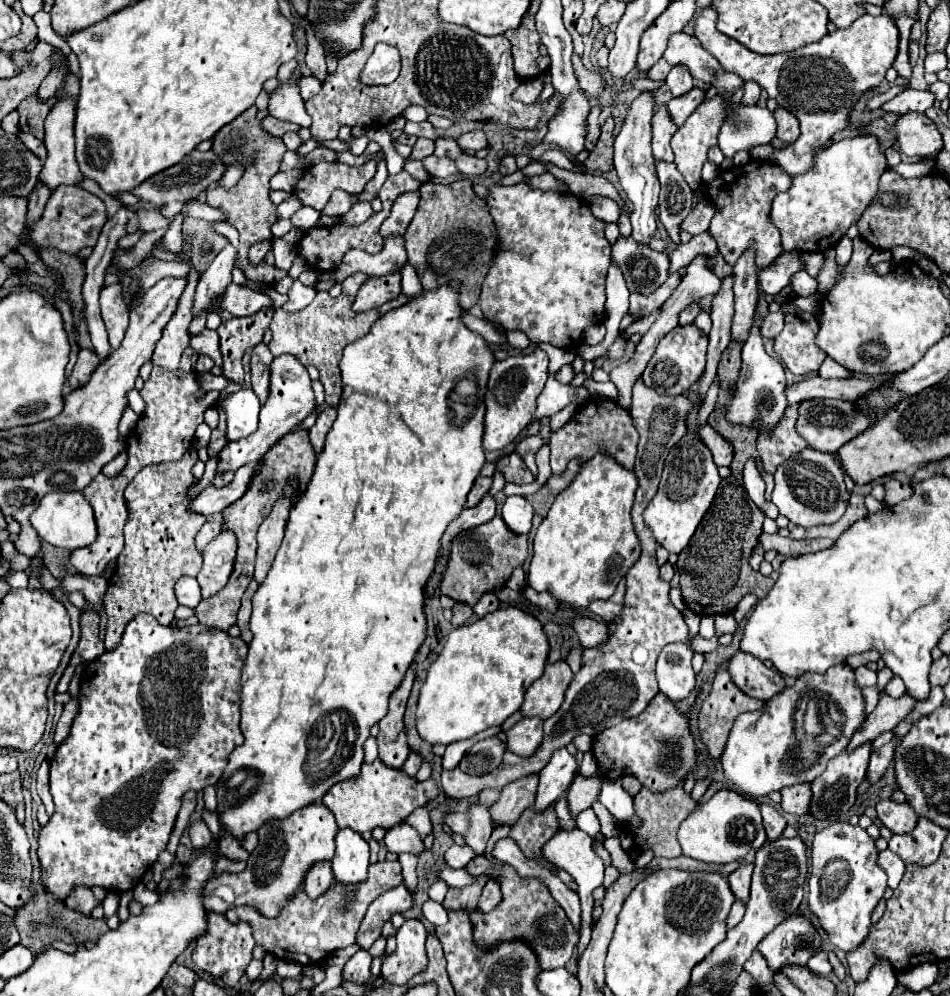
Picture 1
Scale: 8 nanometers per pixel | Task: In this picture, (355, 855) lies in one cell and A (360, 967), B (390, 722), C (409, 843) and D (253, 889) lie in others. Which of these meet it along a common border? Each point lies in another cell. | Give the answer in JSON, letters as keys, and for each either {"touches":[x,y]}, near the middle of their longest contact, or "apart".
{"A":"apart","B":"apart","C":"apart","D":{"touches":[335,844]}}

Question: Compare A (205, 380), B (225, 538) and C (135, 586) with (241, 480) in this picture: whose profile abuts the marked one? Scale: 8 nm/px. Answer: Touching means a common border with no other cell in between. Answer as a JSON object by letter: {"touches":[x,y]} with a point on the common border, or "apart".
{"A":"apart","B":"apart","C":{"touches":[195,511]}}

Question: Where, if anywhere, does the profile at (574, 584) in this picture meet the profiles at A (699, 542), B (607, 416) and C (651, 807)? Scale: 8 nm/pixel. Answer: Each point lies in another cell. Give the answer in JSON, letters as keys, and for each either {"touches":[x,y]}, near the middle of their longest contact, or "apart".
{"A":"apart","B":{"touches":[610,457]},"C":"apart"}

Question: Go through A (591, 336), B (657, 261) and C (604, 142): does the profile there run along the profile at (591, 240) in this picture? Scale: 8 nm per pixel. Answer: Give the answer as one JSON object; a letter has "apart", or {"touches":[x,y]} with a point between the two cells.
{"A":{"touches":[589,326]},"B":{"touches":[610,254]},"C":"apart"}

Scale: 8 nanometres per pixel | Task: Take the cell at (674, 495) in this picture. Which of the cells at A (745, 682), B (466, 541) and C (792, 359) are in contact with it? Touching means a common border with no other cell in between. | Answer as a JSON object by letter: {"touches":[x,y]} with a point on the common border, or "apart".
{"A":"apart","B":"apart","C":"apart"}

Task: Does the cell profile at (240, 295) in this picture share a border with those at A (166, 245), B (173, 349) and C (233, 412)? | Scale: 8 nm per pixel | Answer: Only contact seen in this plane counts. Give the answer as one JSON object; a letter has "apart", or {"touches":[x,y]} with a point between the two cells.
{"A":"apart","B":"apart","C":"apart"}

